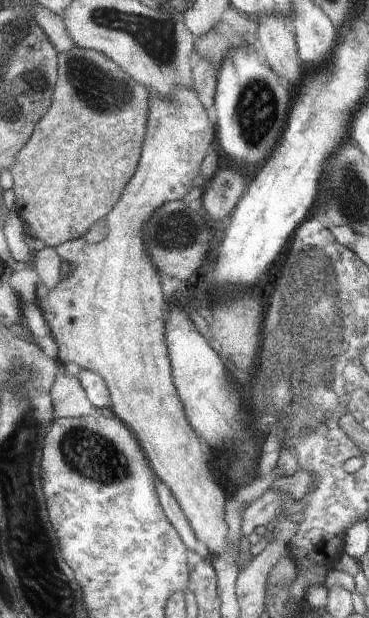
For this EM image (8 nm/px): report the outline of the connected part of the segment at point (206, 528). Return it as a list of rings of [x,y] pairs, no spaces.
[[[177,86],[170,98],[151,95],[150,100],[151,121],[147,121],[147,145],[142,147],[143,161],[138,163],[139,173],[135,173],[135,181],[127,185],[127,193],[122,193],[123,201],[118,200],[106,216],[107,237],[95,243],[78,237],[54,247],[62,260],[66,259],[73,265],[73,271],[71,276],[61,278],[57,286],[49,290],[47,297],[39,302],[39,309],[58,344],[57,359],[63,365],[73,361],[79,367],[96,371],[104,377],[111,394],[110,407],[142,442],[155,473],[177,500],[196,538],[207,545],[211,558],[220,558],[227,553],[227,521],[223,505],[228,497],[213,481],[203,449],[199,449],[199,439],[185,419],[185,411],[171,377],[172,365],[166,349],[163,315],[165,299],[159,285],[159,271],[148,254],[143,237],[150,218],[162,206],[183,199],[192,190],[191,183],[199,175],[199,169],[202,169],[201,161],[205,161],[207,149],[215,139],[215,131],[193,88]]]

